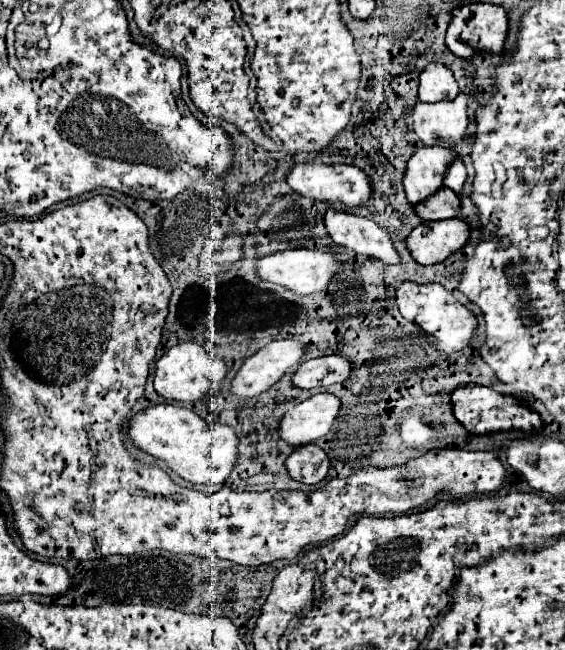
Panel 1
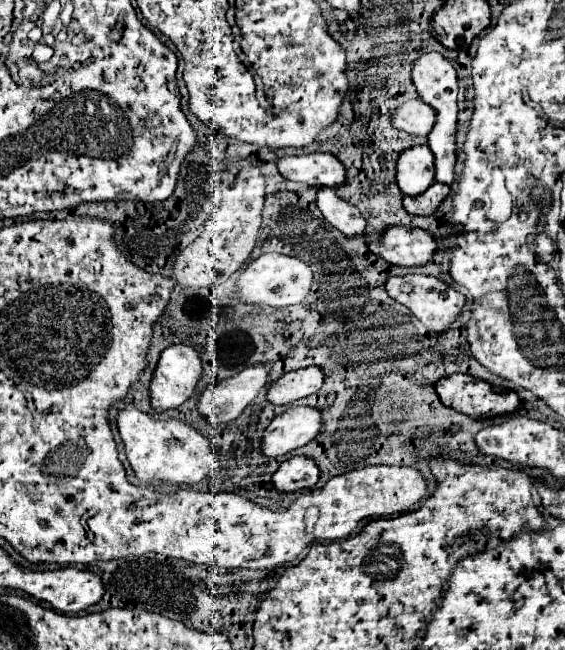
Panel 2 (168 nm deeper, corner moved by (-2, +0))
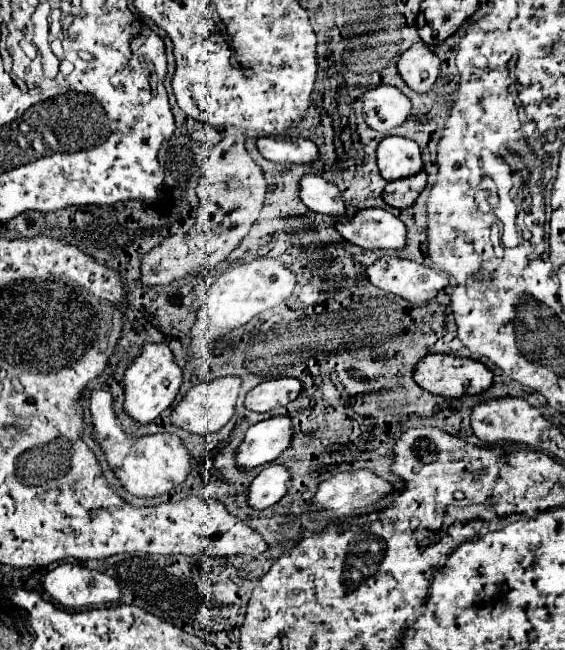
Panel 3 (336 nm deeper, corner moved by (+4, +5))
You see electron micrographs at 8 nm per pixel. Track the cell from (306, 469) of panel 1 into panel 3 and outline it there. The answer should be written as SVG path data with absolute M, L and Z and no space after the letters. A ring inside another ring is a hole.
M272 464L264 468L248 488L248 504L254 510L264 510L268 506L274 506L284 496L288 482L290 482L290 472L284 466Z

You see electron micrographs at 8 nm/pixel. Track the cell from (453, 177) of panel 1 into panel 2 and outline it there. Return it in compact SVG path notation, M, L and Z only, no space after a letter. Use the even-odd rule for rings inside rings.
M426 53L414 63L412 81L414 81L416 91L422 97L422 101L428 103L430 107L434 107L434 111L438 115L436 125L434 125L432 133L428 135L430 151L436 157L436 181L452 185L454 177L456 177L454 167L456 167L456 130L458 126L458 81L456 81L456 69L440 53Z

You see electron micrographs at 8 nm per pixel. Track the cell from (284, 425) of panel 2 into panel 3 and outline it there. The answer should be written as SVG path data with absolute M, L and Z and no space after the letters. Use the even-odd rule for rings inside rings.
M274 416L248 428L242 444L236 452L236 466L244 472L270 464L290 444L292 430L288 416Z

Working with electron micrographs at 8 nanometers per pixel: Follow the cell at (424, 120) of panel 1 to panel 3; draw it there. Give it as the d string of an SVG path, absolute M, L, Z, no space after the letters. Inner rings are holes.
M376 86L362 96L366 124L378 132L400 126L410 116L410 100L394 86Z

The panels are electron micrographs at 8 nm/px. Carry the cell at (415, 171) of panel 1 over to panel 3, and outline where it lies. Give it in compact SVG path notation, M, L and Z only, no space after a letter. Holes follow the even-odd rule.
M386 136L376 148L378 170L384 180L400 180L422 170L420 148L416 142L400 136Z

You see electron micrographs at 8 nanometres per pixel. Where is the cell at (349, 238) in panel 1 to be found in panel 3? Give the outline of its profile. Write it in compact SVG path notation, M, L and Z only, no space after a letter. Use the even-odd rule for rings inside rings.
M306 174L300 178L298 186L300 186L300 192L298 192L300 200L312 212L328 214L328 216L344 216L346 214L340 190L332 182L324 180L322 176Z

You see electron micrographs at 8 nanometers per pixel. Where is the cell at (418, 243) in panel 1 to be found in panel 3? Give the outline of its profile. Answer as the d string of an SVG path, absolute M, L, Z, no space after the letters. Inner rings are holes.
M364 208L350 220L338 220L336 228L346 242L360 248L398 250L406 244L406 226L382 208Z

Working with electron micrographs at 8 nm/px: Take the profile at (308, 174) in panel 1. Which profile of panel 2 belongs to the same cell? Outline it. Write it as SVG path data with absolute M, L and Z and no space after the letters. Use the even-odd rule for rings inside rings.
M316 151L308 155L282 157L278 159L278 171L282 173L282 177L296 183L330 189L346 185L346 169L332 153Z

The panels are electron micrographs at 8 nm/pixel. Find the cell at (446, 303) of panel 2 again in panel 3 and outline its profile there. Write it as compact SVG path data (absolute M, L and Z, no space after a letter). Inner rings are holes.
M382 256L366 268L368 280L390 294L402 296L412 304L424 304L446 288L448 278L408 258Z

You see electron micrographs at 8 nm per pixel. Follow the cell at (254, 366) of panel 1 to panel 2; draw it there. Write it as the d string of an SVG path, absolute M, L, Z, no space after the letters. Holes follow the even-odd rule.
M266 363L248 365L234 377L208 387L198 401L198 411L206 415L208 423L214 427L234 421L244 407L254 401L260 389L266 387L270 379L270 367L272 365Z

